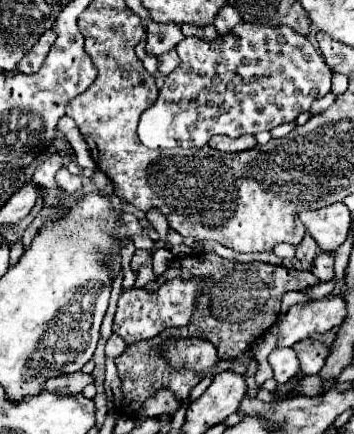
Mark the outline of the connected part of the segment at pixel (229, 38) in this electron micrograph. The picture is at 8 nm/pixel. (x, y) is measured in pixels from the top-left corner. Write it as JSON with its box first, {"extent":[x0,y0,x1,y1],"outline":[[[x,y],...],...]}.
{"extent":[138,21,330,149],"outline":[[[240,21],[232,31],[218,35],[214,41],[184,37],[176,51],[180,55],[180,65],[166,77],[158,99],[140,115],[138,137],[150,149],[204,147],[214,135],[240,137],[270,131],[276,125],[294,121],[300,113],[310,109],[312,101],[330,93],[330,67],[312,41],[292,31],[292,27],[268,27]]]}

